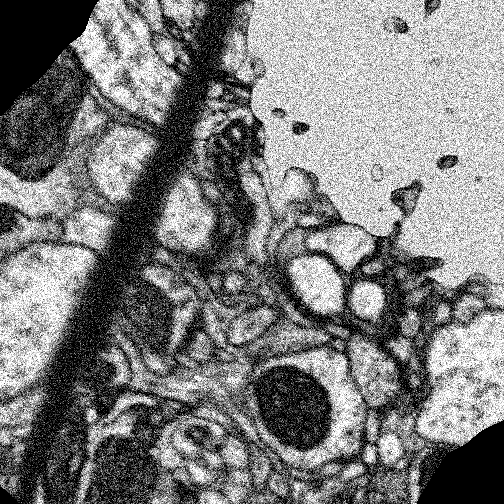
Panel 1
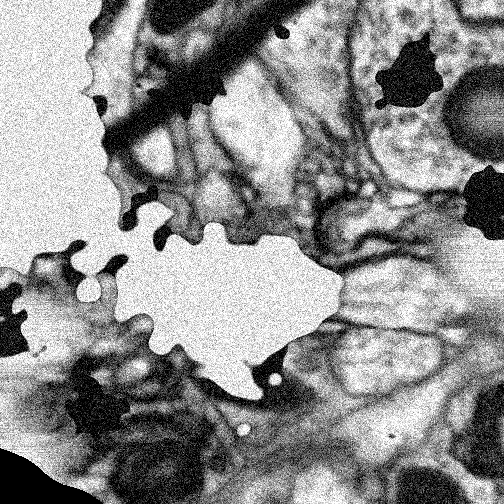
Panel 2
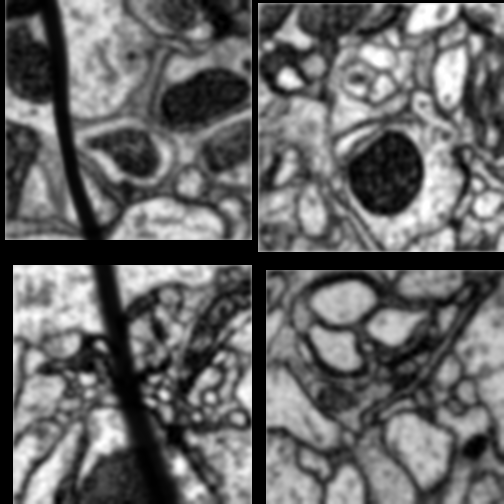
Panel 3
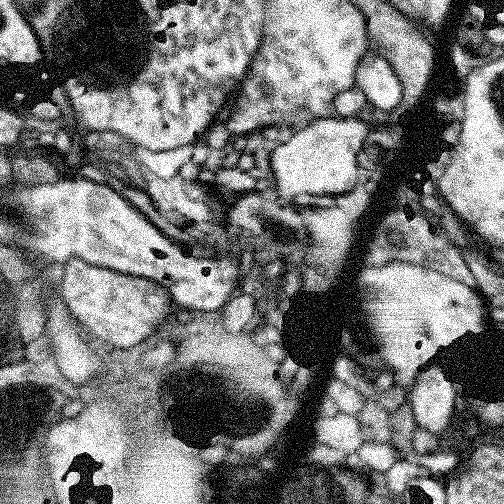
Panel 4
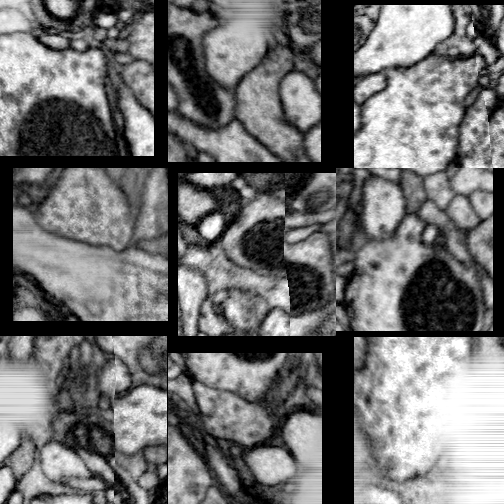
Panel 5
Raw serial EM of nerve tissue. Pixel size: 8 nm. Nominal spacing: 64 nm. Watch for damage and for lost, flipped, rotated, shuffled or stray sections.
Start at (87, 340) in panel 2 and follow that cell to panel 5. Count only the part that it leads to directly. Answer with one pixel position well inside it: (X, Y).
(484, 203)

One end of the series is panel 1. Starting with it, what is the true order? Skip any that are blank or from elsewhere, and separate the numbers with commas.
1, 3, 5, 4, 2

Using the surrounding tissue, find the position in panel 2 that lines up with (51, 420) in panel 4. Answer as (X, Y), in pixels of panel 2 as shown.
(386, 500)

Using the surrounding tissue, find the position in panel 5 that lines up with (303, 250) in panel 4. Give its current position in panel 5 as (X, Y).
(75, 415)

